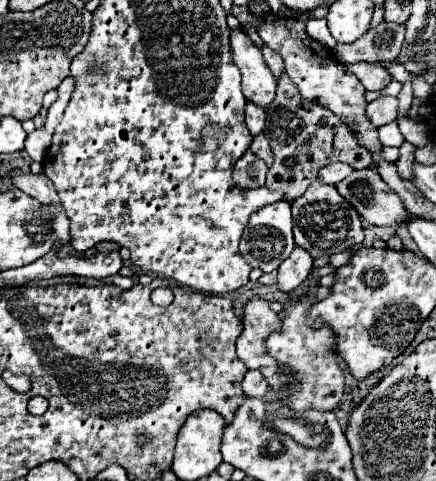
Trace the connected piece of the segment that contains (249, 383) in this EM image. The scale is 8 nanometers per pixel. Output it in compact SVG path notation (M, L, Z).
M249 369L245 373L241 385L249 397L263 397L263 393L267 393L267 389L269 389L269 383L265 381L265 377L255 369Z

